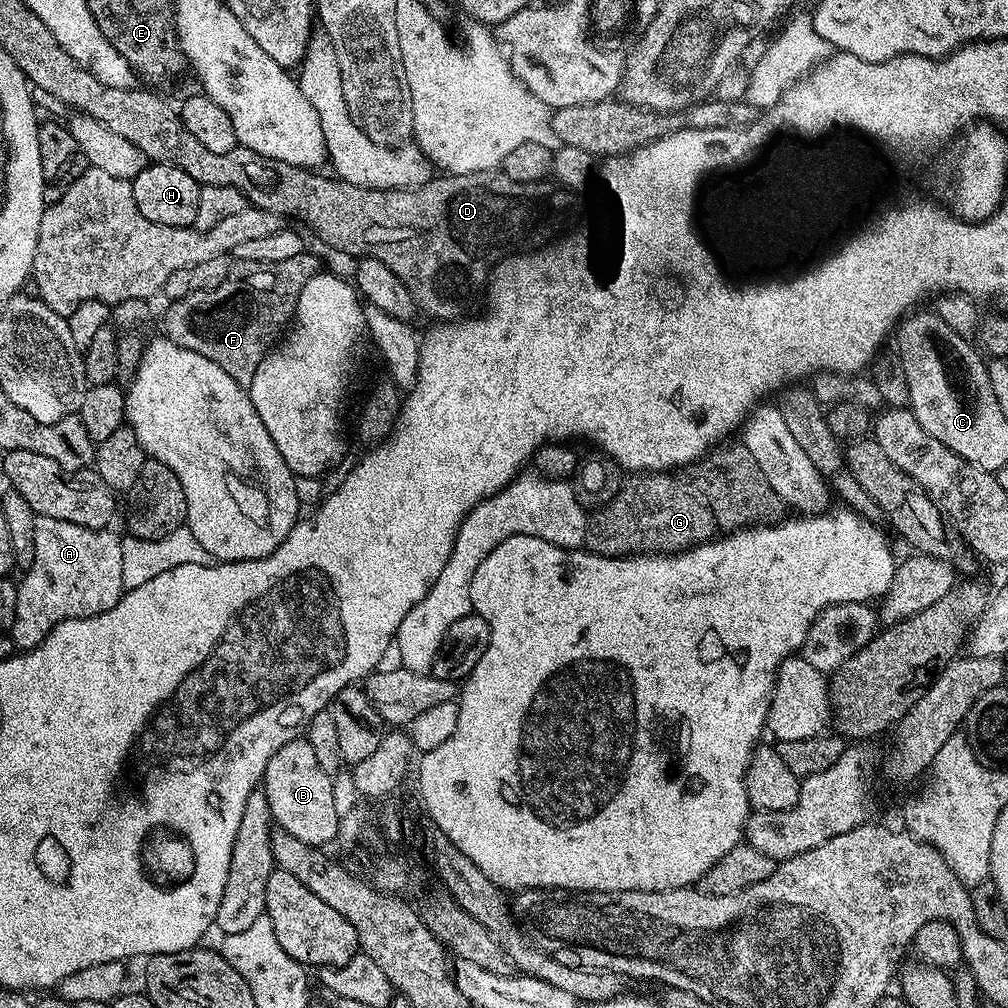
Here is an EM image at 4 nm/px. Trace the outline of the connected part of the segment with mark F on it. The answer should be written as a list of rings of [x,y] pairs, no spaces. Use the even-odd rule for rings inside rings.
[[[312,250],[294,254],[294,258],[286,258],[286,262],[245,267],[245,272],[240,272],[237,276],[236,273],[229,275],[228,279],[222,282],[222,286],[214,286],[214,290],[190,294],[181,300],[171,301],[162,313],[163,335],[186,350],[194,350],[210,358],[210,362],[222,366],[222,370],[226,370],[226,374],[230,374],[234,382],[247,386],[251,384],[254,370],[258,370],[262,358],[272,351],[278,337],[285,331],[284,320],[291,321],[295,317],[298,294],[302,294],[302,286],[306,286],[306,282],[314,278],[321,268],[319,258]]]

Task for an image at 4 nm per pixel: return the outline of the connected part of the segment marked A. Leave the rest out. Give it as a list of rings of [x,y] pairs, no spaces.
[[[37,516],[34,522],[34,562],[23,573],[24,577],[18,580],[18,606],[14,614],[14,626],[10,629],[12,640],[20,650],[31,650],[40,644],[54,630],[54,626],[61,624],[63,620],[77,620],[83,616],[97,616],[106,610],[110,610],[120,601],[126,589],[122,582],[122,546],[120,545],[121,537],[115,536],[112,530],[108,528],[87,528],[86,526],[74,526],[74,522],[61,522],[58,518],[46,518]]]

